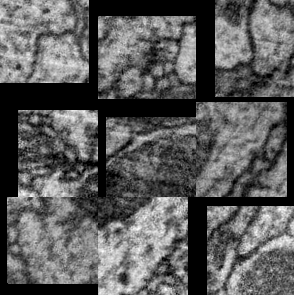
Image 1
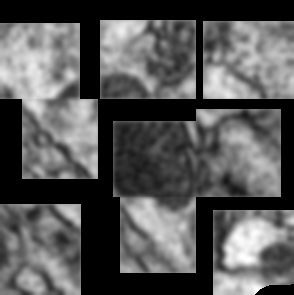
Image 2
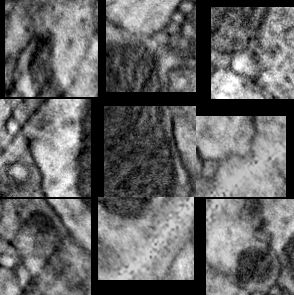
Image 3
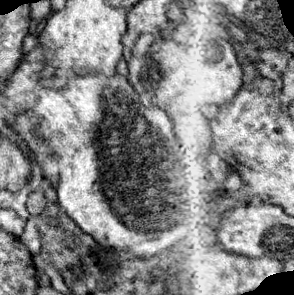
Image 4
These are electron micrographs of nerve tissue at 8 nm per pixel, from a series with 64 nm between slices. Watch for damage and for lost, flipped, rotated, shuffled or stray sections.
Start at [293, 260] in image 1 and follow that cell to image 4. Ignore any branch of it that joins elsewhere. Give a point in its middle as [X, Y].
[4, 266]

